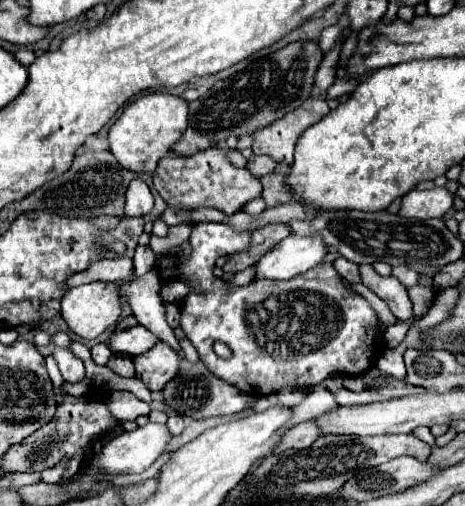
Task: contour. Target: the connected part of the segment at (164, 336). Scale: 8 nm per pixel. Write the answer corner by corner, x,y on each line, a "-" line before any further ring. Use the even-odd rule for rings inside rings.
151,270
149,274
135,278
129,284
129,304
131,310
135,314
135,318
139,320
141,326
145,326
147,330
151,330
159,340
163,340
165,344
169,344
175,352
181,354
181,346
179,340
173,334
173,328
167,324
165,318
165,304
161,302
159,296
159,274
155,270

